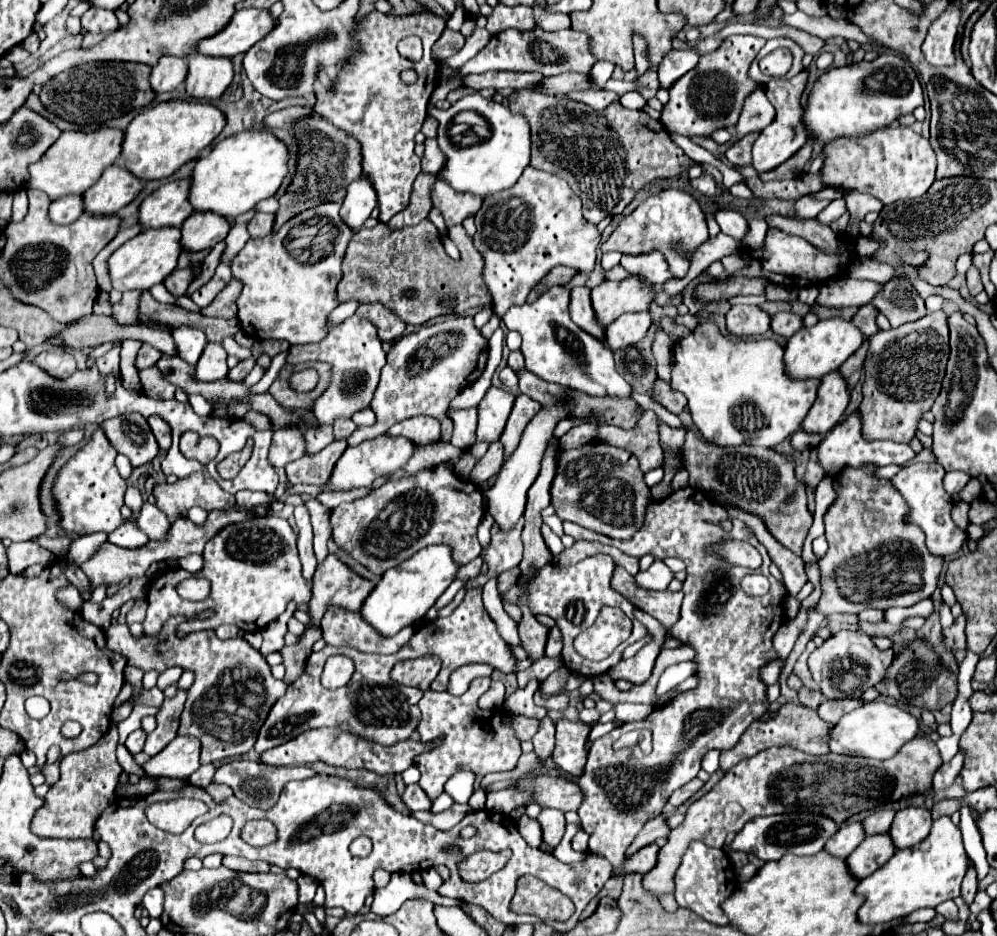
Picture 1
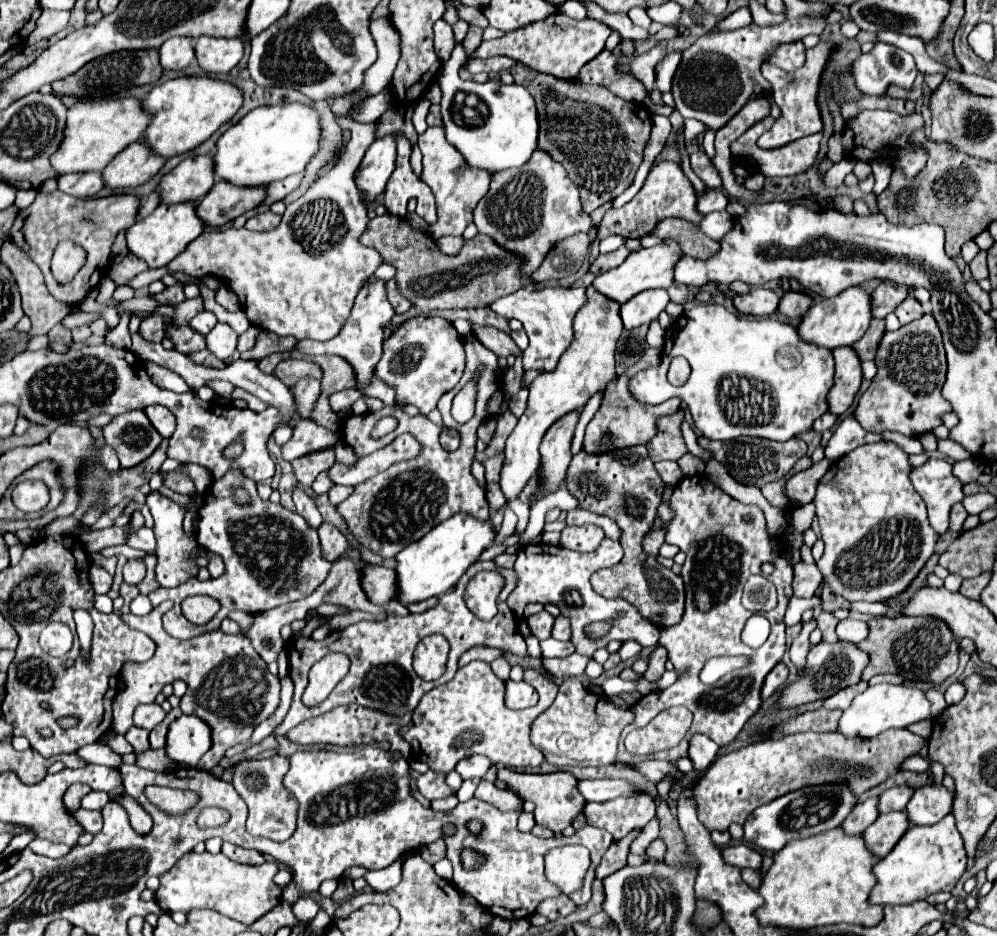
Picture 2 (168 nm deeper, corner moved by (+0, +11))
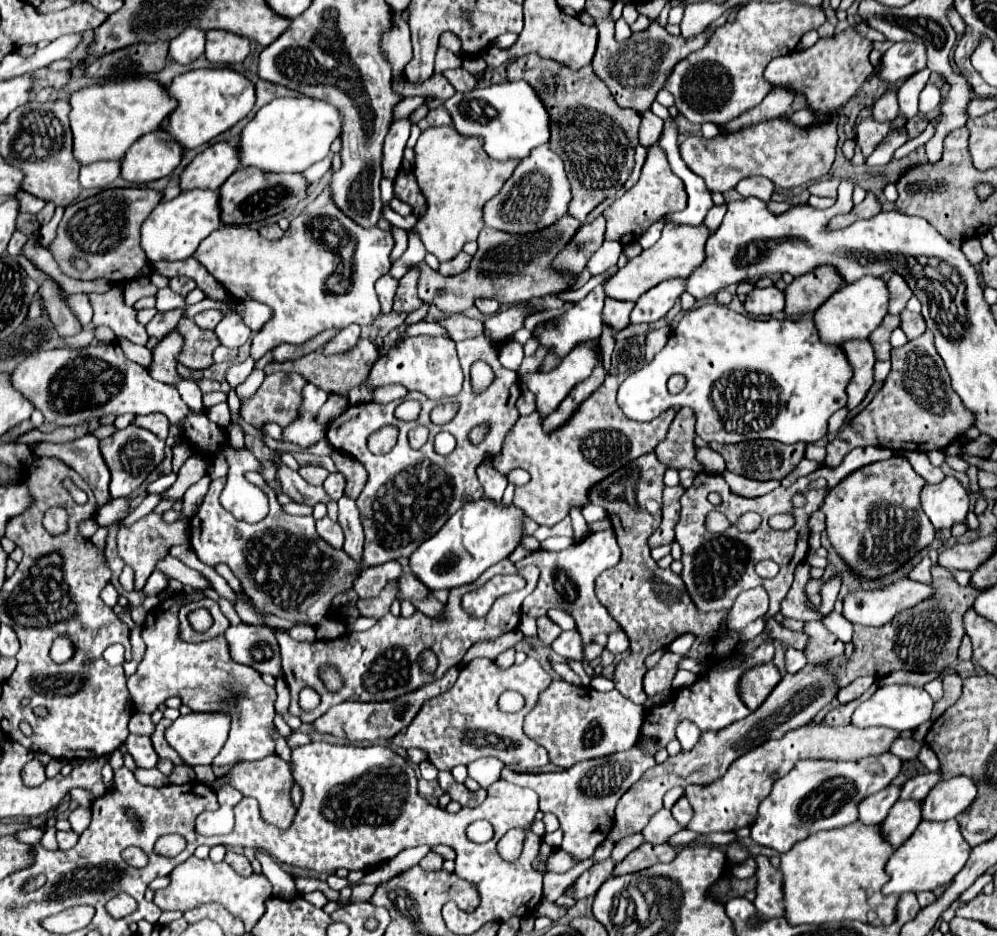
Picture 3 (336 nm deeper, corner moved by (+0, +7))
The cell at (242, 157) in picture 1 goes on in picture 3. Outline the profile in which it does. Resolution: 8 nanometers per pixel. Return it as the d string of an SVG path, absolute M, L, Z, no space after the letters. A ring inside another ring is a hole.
M309 96L275 98L241 132L241 166L257 166L265 172L303 172L329 154L329 146L341 136L341 128L339 110L325 100Z

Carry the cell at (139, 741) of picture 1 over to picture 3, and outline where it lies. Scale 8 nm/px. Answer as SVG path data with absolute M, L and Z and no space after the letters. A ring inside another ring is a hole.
M129 734L129 738L125 740L125 748L133 756L133 760L139 768L155 768L159 762L159 756L151 746L149 736Z

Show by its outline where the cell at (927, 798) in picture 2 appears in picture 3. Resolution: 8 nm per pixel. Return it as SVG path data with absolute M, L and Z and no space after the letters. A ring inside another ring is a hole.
M955 776L951 780L941 780L923 800L925 820L949 820L965 812L977 798L977 786L967 776Z

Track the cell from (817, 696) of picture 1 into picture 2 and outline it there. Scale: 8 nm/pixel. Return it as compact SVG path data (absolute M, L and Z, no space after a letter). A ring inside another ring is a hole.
M814 618L802 623L802 630L799 635L793 640L789 649L789 655L792 662L804 671L806 666L806 657L811 648L809 642L810 633L817 627L817 622Z

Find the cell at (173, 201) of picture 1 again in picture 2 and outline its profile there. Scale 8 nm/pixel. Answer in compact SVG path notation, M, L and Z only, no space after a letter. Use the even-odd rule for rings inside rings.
M191 156L177 164L169 174L161 178L157 194L161 196L161 204L181 204L181 202L199 202L215 184L213 180L213 160L211 156Z

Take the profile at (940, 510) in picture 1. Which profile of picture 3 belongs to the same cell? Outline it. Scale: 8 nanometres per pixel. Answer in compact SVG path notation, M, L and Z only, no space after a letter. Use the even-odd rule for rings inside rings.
M945 478L941 484L927 484L921 492L921 508L933 522L935 530L951 524L965 524L969 512L969 496L955 478Z

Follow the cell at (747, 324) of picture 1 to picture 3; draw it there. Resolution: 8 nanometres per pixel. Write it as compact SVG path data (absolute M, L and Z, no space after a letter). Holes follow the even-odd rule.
M777 286L753 288L745 300L745 310L753 316L771 316L783 310L783 292Z

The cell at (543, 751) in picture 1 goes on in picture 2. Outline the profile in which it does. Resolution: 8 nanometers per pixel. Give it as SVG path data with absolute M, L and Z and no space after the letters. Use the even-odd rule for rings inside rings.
M469 662L459 668L449 684L429 690L413 712L413 724L403 738L413 748L413 758L425 762L429 770L449 774L461 758L481 754L493 764L507 764L509 768L537 768L545 758L531 742L531 726L535 718L545 712L555 696L555 682L535 670L525 672L529 682L539 692L539 702L531 708L511 710L505 706L505 684L499 680L487 662Z

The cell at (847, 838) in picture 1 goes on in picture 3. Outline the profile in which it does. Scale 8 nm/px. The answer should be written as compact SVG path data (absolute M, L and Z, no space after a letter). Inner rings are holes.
M887 786L871 796L867 796L861 804L859 804L859 818L863 824L881 824L887 816L887 812L891 810L891 806L899 800L899 792L901 786Z

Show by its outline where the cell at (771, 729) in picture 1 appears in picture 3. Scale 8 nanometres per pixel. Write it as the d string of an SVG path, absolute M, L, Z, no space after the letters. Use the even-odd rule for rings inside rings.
M869 690L865 696L861 696L861 698L857 698L857 700L853 700L853 702L849 702L849 704L839 704L837 708L833 708L827 716L825 716L825 724L837 724L837 726L841 726L841 724L849 724L851 722L851 714L853 714L853 710L865 700L865 698L869 698L873 694L873 690Z

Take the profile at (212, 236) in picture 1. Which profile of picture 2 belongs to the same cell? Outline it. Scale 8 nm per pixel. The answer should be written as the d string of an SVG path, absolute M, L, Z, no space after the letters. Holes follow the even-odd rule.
M215 184L197 204L197 216L201 216L205 226L221 228L243 212L257 208L263 200L265 188L229 188L229 184Z

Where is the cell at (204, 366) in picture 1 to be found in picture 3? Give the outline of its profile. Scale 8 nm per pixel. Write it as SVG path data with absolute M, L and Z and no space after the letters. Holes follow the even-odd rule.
M235 310L225 314L225 318L217 324L215 332L217 332L221 344L227 346L227 348L239 348L251 336L251 330L249 330L249 326L245 326L243 316L239 312L235 312Z

